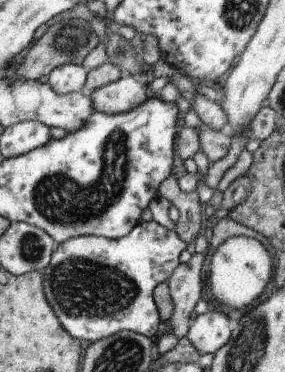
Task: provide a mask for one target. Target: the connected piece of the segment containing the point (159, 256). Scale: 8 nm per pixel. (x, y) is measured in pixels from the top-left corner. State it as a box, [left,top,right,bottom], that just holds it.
[40,220,187,344]

